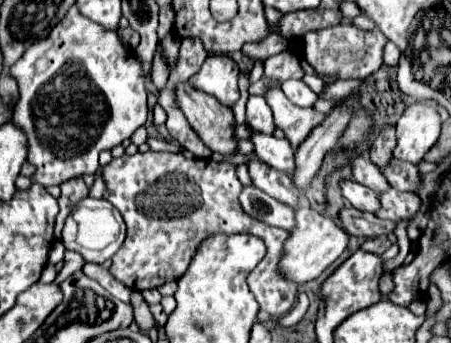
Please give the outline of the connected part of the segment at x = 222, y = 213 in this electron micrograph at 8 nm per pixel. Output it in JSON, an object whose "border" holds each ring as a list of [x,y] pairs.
{"border":[[[148,150],[146,154],[134,154],[134,156],[122,156],[114,158],[110,164],[102,168],[102,178],[106,184],[104,198],[116,206],[126,222],[126,240],[120,246],[120,250],[112,258],[110,272],[116,280],[120,280],[130,290],[146,290],[146,288],[158,288],[164,282],[180,280],[184,272],[188,270],[188,264],[192,262],[194,254],[198,252],[200,244],[212,236],[212,234],[254,234],[264,240],[266,244],[266,256],[264,260],[248,274],[246,282],[250,292],[256,296],[256,302],[260,304],[260,310],[266,310],[270,316],[284,316],[292,310],[296,304],[296,292],[298,284],[288,280],[278,264],[284,256],[284,244],[288,240],[288,232],[268,226],[252,216],[248,216],[240,206],[240,192],[242,182],[236,176],[236,166],[230,162],[216,162],[212,158],[184,158],[182,154],[172,152],[154,152]]]}

